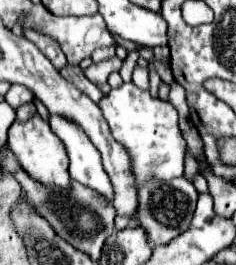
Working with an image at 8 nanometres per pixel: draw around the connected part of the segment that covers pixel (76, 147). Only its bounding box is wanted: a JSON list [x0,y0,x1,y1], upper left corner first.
[50,115,114,201]

